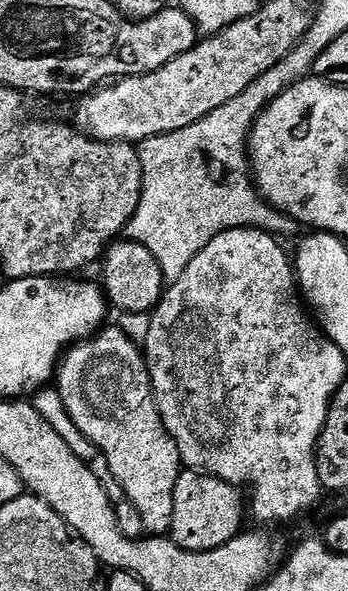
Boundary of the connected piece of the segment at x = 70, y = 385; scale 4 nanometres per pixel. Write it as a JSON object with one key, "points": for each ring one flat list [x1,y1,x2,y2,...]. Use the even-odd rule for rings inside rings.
{"points":[[102,327,96,334,76,341,62,355,55,373,55,389,75,426,94,444,98,453,105,456,111,472,125,491,125,499,139,510,146,533,165,534,171,526,175,482,183,471,181,455,161,421,157,398,153,395,151,368,144,351,138,341,136,344,131,337,125,336,123,329,109,327]]}

